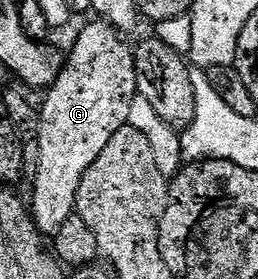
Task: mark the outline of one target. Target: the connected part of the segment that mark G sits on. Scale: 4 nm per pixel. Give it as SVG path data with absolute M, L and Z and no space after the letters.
M93 19L93 22L82 31L77 37L77 42L73 45L73 50L67 53L64 58L61 74L55 79L55 83L49 86L44 94L45 102L39 105L39 120L35 126L35 136L39 143L39 155L37 156L37 164L33 177L33 197L31 196L31 208L33 210L33 218L39 227L39 231L46 235L56 235L59 227L63 227L63 223L67 223L67 219L74 216L77 207L77 192L79 191L79 183L83 179L83 175L87 171L87 167L91 167L91 163L95 163L95 159L99 159L99 154L102 153L103 147L107 147L107 143L111 143L111 135L115 135L115 131L119 131L123 126L129 124L128 116L131 113L131 103L133 98L138 96L137 91L137 72L135 71L135 59L133 58L134 50L129 49L129 45L124 36L118 33L112 25L100 19Z

